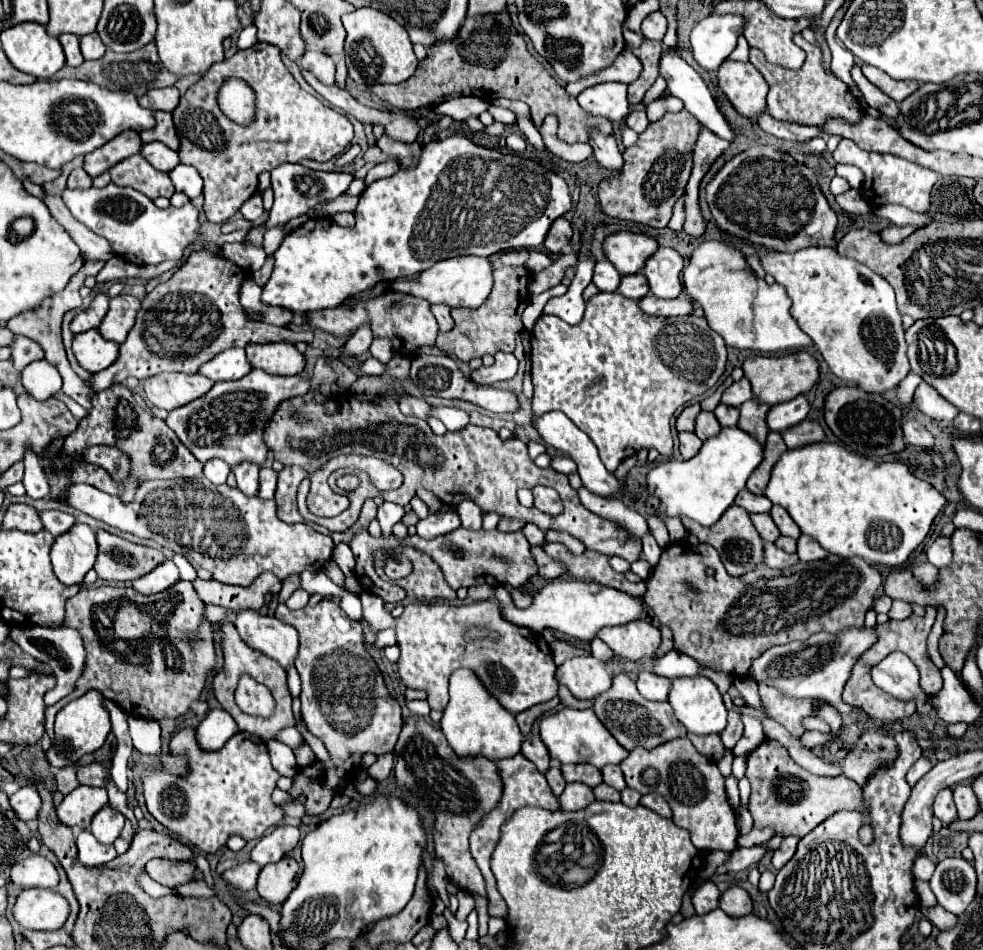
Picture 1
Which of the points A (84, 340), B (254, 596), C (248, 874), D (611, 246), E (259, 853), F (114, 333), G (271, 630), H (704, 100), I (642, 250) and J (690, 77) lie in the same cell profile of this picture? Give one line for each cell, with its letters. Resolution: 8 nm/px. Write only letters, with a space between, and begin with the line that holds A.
A
B
C
D I
E
F
G
H J

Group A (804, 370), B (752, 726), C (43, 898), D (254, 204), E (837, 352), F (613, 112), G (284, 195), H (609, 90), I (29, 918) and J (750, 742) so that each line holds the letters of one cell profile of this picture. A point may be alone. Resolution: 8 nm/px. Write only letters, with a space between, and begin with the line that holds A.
A
B J
C I
D
E
F H
G

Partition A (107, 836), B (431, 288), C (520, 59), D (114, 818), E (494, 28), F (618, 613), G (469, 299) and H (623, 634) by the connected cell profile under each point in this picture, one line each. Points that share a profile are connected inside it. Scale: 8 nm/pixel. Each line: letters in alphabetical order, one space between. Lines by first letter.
A D
B G
C E
F
H

